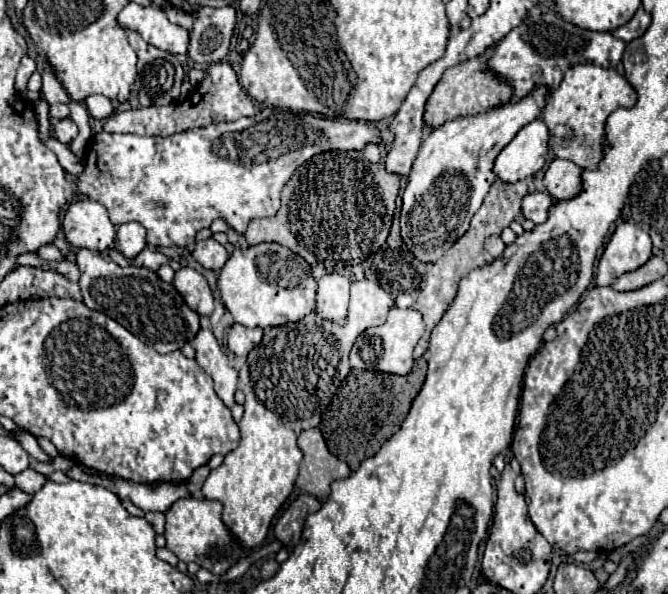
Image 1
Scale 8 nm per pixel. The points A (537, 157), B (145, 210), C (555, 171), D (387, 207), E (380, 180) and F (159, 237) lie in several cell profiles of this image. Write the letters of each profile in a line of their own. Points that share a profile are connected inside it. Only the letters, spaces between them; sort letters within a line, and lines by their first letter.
A
B F
C
D E

